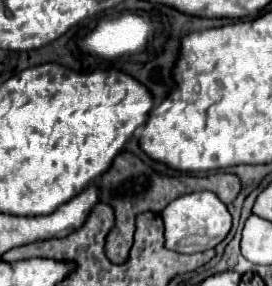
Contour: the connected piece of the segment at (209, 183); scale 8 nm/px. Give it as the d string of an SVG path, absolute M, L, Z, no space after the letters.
M121 152L113 166L101 176L101 202L107 202L115 208L115 216L117 216L117 224L115 228L109 232L107 238L107 258L111 262L123 264L129 258L131 246L133 246L133 232L135 232L135 216L141 212L163 212L165 206L183 196L183 194L191 194L197 190L211 190L215 192L225 204L231 204L239 192L241 192L241 178L235 174L211 174L211 176L189 176L189 174L181 174L181 176L167 176L167 174L159 174L153 168L149 168L141 158L137 158L135 154L129 152Z

